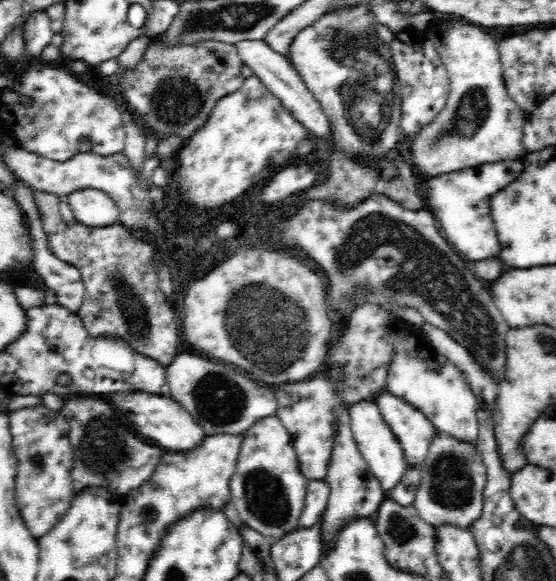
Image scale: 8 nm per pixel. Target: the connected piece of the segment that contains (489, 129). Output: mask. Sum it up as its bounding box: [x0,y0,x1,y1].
[408,17,529,176]

